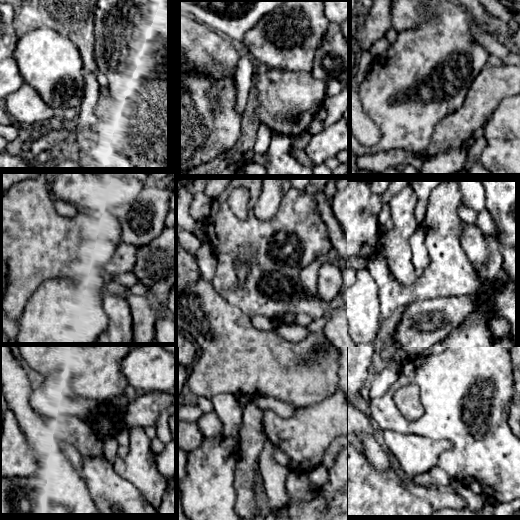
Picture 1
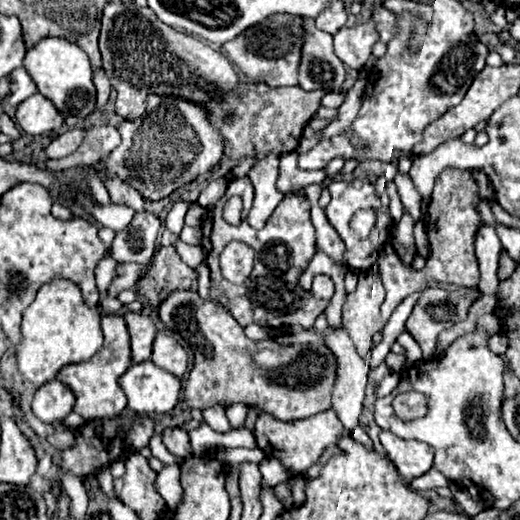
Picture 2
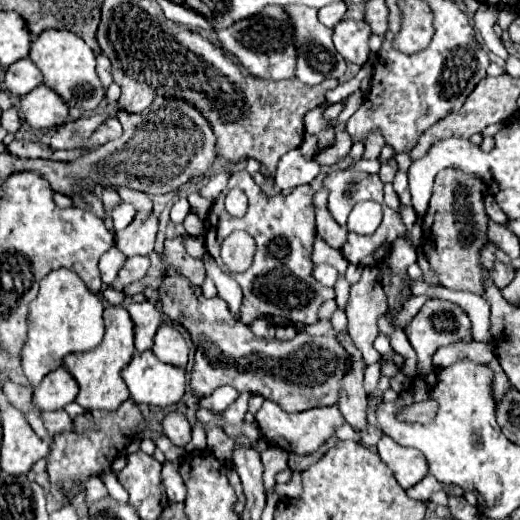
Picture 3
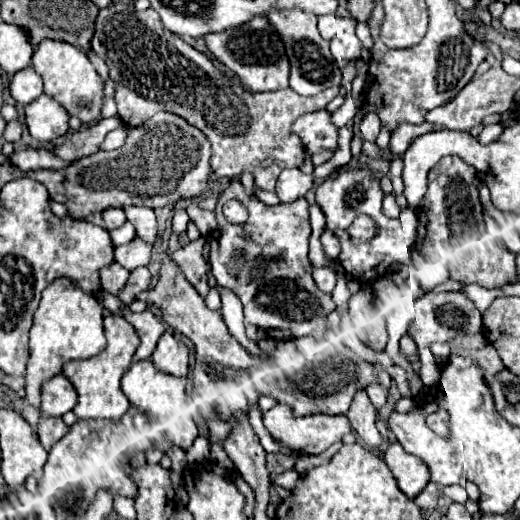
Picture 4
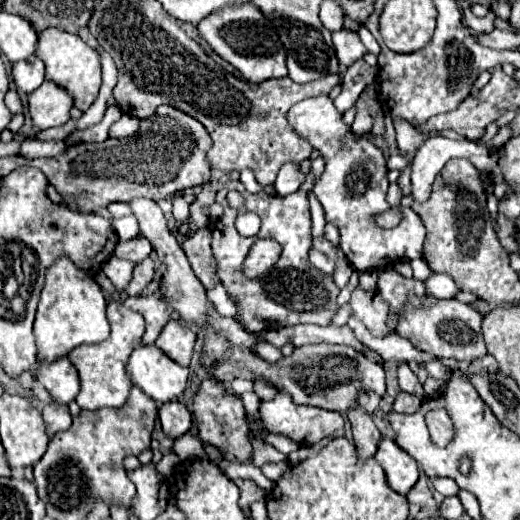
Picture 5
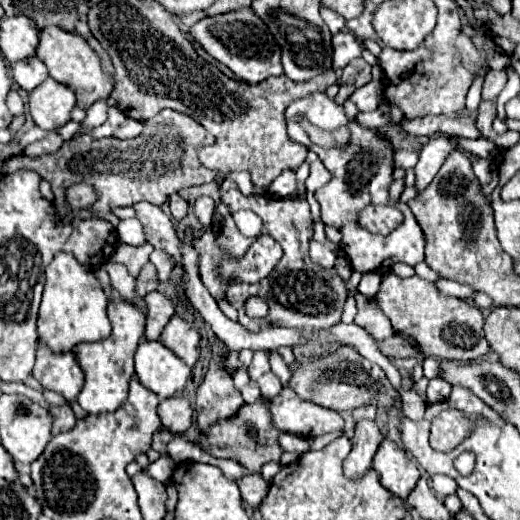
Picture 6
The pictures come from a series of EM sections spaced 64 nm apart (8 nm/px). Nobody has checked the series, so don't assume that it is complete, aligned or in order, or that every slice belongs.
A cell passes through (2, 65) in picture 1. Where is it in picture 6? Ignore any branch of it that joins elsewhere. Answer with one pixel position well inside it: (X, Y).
(29, 74)

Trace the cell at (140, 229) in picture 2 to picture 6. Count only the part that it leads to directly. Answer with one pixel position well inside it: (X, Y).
(135, 259)

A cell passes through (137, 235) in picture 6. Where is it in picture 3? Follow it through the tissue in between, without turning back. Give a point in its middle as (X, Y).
(125, 214)

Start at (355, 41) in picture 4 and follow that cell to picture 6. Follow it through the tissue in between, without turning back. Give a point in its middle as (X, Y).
(346, 46)

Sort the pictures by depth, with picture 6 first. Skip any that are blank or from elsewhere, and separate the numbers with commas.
6, 5, 4, 3, 2, 1

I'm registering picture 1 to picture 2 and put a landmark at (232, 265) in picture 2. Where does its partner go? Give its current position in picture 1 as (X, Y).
(239, 257)

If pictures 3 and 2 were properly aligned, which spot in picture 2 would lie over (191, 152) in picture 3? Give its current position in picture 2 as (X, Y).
(189, 160)

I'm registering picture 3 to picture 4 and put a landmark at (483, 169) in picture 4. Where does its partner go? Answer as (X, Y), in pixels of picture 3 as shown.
(490, 175)

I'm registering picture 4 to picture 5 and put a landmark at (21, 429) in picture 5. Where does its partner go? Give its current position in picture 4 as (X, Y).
(20, 440)

